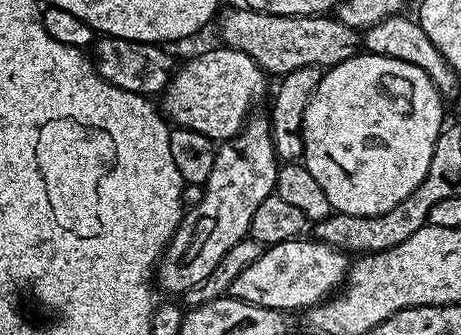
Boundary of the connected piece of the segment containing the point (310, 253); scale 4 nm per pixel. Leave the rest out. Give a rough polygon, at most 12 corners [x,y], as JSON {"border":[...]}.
{"border":[[314,239],[264,248],[229,293],[306,311],[346,282],[349,257]]}

